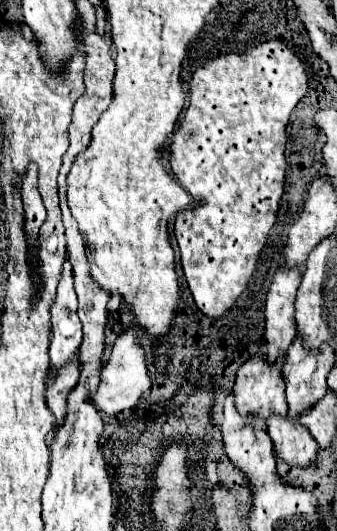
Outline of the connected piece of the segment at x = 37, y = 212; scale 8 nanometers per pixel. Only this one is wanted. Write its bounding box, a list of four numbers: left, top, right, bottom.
[20,166,44,238]

